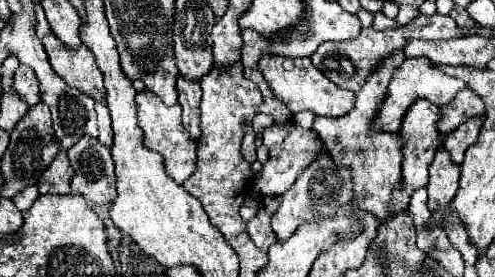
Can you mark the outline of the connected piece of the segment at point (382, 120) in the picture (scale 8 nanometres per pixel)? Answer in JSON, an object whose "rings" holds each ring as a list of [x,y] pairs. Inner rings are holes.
{"rings":[[[407,58],[393,74],[391,84],[389,84],[389,92],[385,96],[385,102],[379,110],[379,116],[375,118],[375,126],[377,130],[385,130],[385,132],[399,132],[401,130],[401,122],[403,116],[407,114],[407,110],[411,108],[413,102],[417,102],[417,98],[427,98],[429,102],[433,102],[435,106],[447,106],[453,96],[463,90],[465,82],[461,82],[459,78],[447,76],[443,74],[439,68],[435,68],[433,62],[429,62],[427,58]]]}

